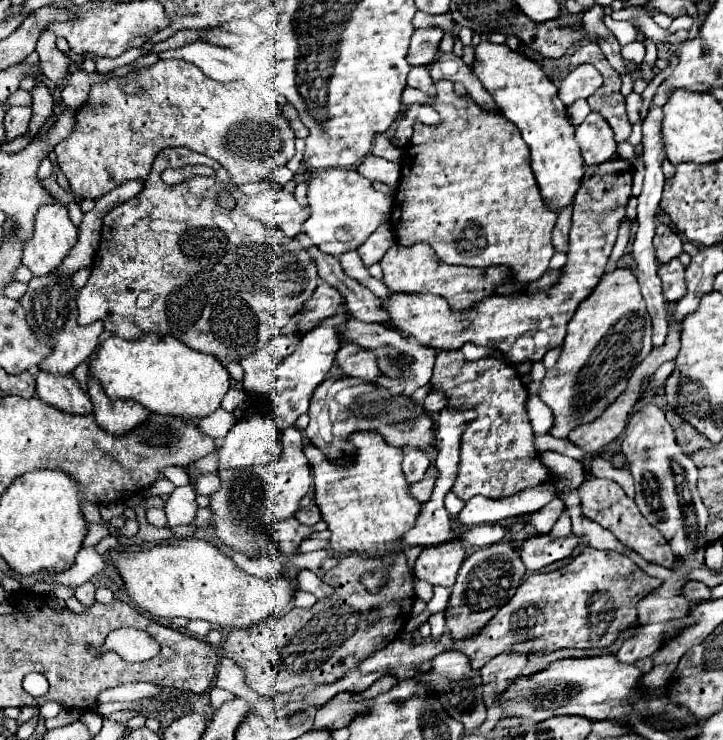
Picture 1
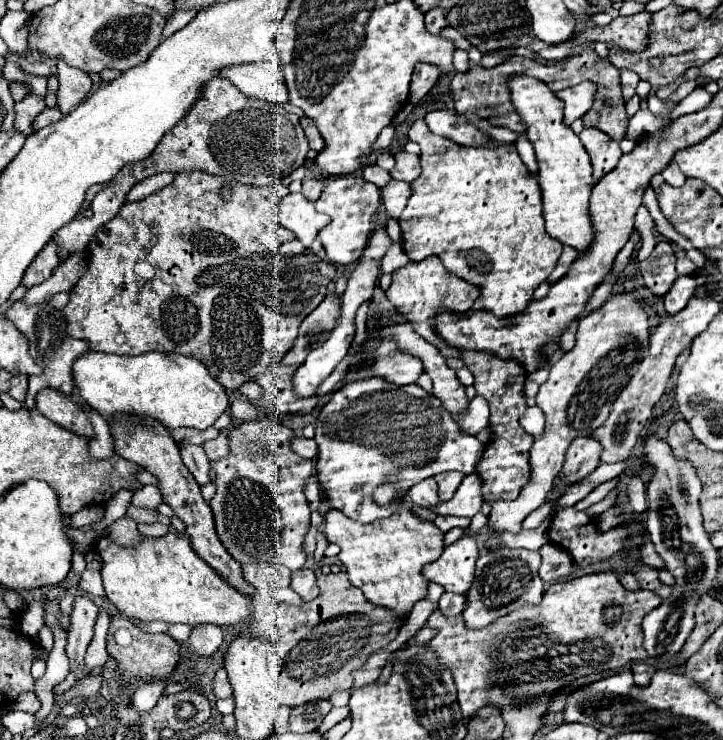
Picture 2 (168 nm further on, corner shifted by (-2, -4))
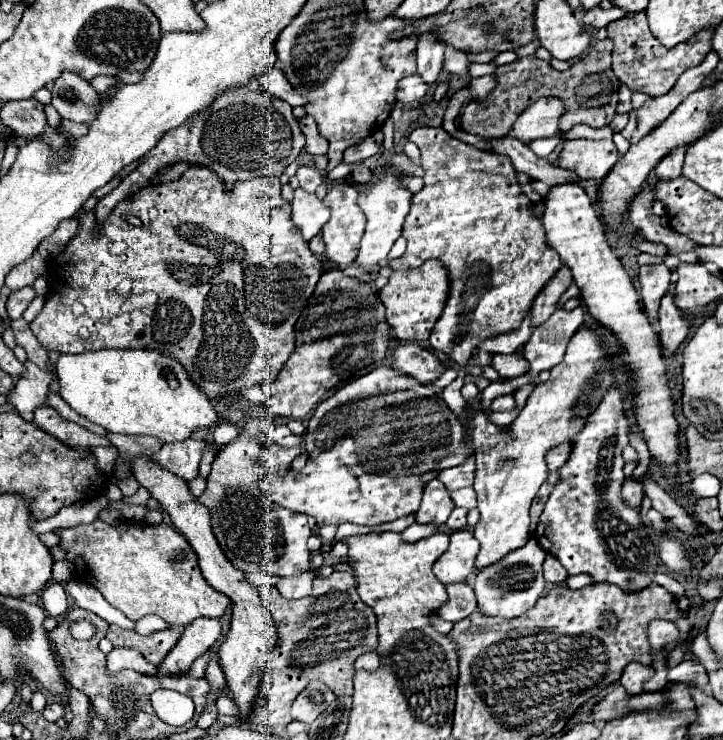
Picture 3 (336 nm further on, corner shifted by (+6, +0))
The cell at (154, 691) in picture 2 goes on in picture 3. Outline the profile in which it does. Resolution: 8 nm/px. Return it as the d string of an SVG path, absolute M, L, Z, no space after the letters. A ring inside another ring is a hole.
M194 619L190 625L184 627L180 641L172 647L172 651L158 667L158 677L174 677L188 673L192 661L204 655L219 637L218 619Z

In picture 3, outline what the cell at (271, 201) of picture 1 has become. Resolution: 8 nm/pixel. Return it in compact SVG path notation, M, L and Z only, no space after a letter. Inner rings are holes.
M296 189L290 205L292 205L292 223L298 227L298 231L306 241L318 235L324 223L330 219L330 209L324 207L324 203L314 193Z

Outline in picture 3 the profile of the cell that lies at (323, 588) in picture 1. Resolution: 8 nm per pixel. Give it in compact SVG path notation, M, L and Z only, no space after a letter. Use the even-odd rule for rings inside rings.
M308 569L304 573L300 573L298 577L280 579L278 581L278 591L286 599L300 599L300 597L306 597L306 595L312 593L312 581L314 581L314 571Z

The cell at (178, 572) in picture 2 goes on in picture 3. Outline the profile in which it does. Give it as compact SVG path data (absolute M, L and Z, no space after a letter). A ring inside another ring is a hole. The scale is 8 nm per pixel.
M96 519L90 525L76 525L70 529L58 529L56 531L62 537L62 549L68 551L68 559L76 565L76 571L80 577L94 585L104 599L120 609L128 619L138 621L144 615L160 615L164 621L168 621L172 627L184 627L192 623L198 617L222 617L226 607L230 605L230 599L216 589L212 589L206 579L200 573L198 559L190 543L170 525L138 525L138 523L118 523L108 525L100 519Z

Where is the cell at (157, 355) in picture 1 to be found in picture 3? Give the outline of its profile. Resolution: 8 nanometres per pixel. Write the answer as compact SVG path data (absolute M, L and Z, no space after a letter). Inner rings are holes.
M102 349L102 351L88 351L80 355L60 355L56 363L56 375L60 381L60 397L88 421L102 425L110 433L124 433L124 435L154 435L166 443L184 441L190 433L198 427L212 427L218 421L212 401L200 391L184 367L174 361L172 357L164 357L158 351L150 349Z

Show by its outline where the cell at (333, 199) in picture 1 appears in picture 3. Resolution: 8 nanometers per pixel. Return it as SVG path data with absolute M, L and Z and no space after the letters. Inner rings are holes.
M336 183L336 185L328 185L328 193L326 197L322 199L322 203L326 207L330 207L332 211L332 217L330 221L322 227L322 239L324 239L324 245L326 245L326 257L330 261L334 261L338 267L348 267L356 253L358 253L358 247L360 247L360 237L364 233L364 213L362 209L358 207L358 195L360 195L360 189L358 185L354 183Z

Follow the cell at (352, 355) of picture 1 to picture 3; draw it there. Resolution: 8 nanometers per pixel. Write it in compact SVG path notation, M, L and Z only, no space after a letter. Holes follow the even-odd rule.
M406 343L396 347L392 353L392 369L418 379L420 383L430 383L444 371L442 361L420 343Z

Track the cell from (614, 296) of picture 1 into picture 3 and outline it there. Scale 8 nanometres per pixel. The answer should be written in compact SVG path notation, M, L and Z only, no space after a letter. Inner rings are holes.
M580 327L570 339L564 359L556 367L550 369L550 379L546 383L538 383L534 387L534 391L530 393L524 409L520 411L520 415L506 427L506 429L510 429L512 437L504 435L502 427L492 425L486 419L484 411L472 411L470 407L464 407L464 421L470 429L474 457L476 457L474 491L478 495L480 521L474 527L474 537L480 541L480 551L478 551L478 557L476 557L478 569L482 569L484 565L490 565L492 561L498 561L500 557L504 557L504 553L508 553L508 551L524 545L524 541L528 541L528 537L530 537L530 529L528 529L530 515L528 515L528 511L530 511L530 505L532 505L540 485L548 477L548 465L546 465L544 457L552 447L574 439L584 429L588 417L594 413L596 405L602 401L604 393L614 383L614 371L612 369L614 369L614 357L606 353L600 335L590 327Z

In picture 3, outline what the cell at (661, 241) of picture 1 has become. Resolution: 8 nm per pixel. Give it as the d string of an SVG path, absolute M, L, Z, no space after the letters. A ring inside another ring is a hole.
M664 263L640 265L638 281L640 281L640 295L642 295L644 309L648 313L648 319L656 319L660 299L670 289L670 269Z

